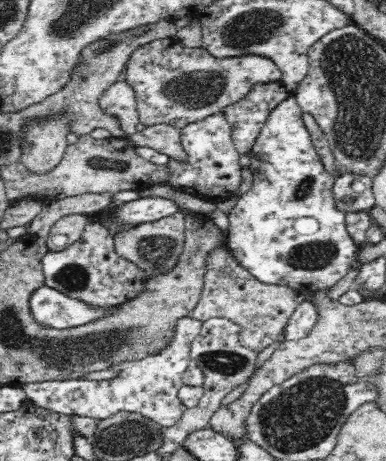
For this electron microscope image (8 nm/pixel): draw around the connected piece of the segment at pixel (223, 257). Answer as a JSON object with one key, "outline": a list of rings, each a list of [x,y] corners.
{"outline":[[[221,230],[219,232],[223,234],[223,237],[219,237],[219,241],[205,254],[202,292],[197,307],[195,307],[190,317],[201,323],[215,318],[227,319],[239,330],[239,333],[237,333],[239,346],[258,356],[265,349],[269,349],[273,345],[279,345],[279,343],[281,344],[284,341],[284,334],[292,314],[295,312],[295,308],[307,296],[304,292],[286,285],[270,284],[259,280],[259,277],[245,269],[241,262],[235,258],[233,250],[231,250],[230,245],[225,239],[225,232]]]}

